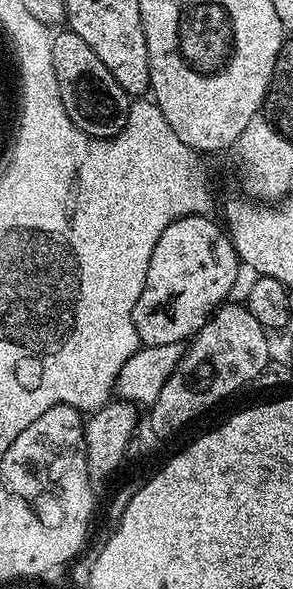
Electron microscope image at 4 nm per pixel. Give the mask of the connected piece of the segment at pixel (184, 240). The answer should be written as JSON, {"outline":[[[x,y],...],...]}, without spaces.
{"outline":[[[209,215],[181,217],[159,235],[159,243],[151,251],[143,291],[133,308],[135,331],[142,346],[188,342],[232,291],[239,258],[228,232],[211,218]]]}

